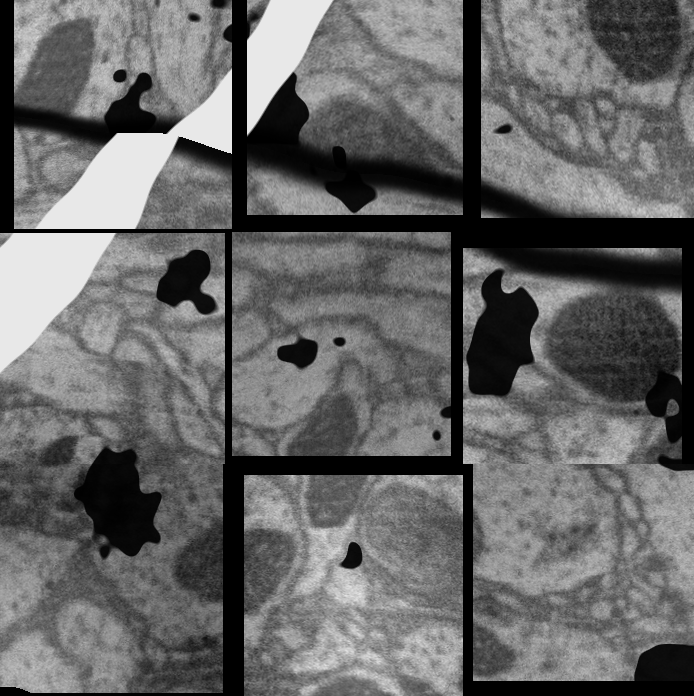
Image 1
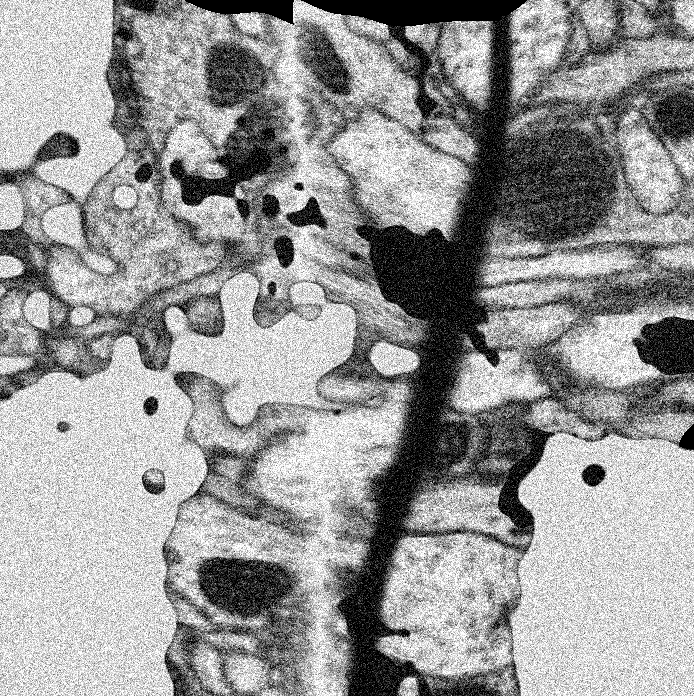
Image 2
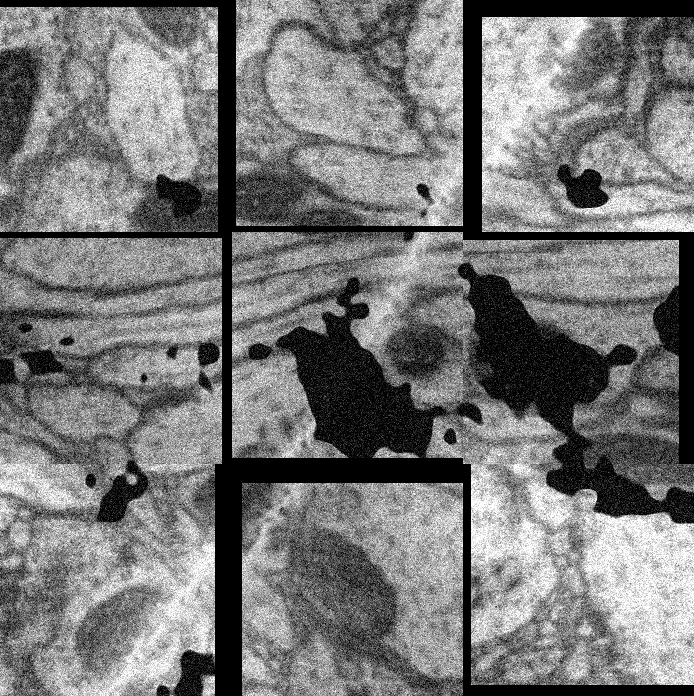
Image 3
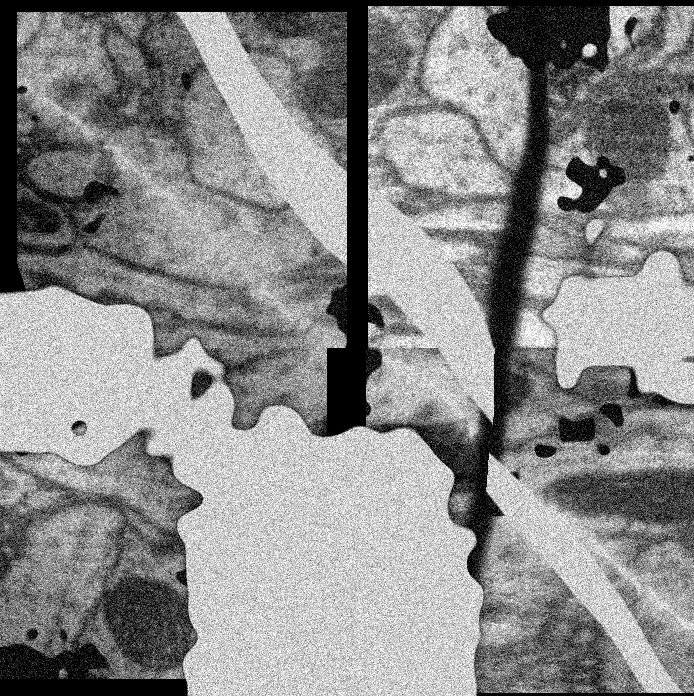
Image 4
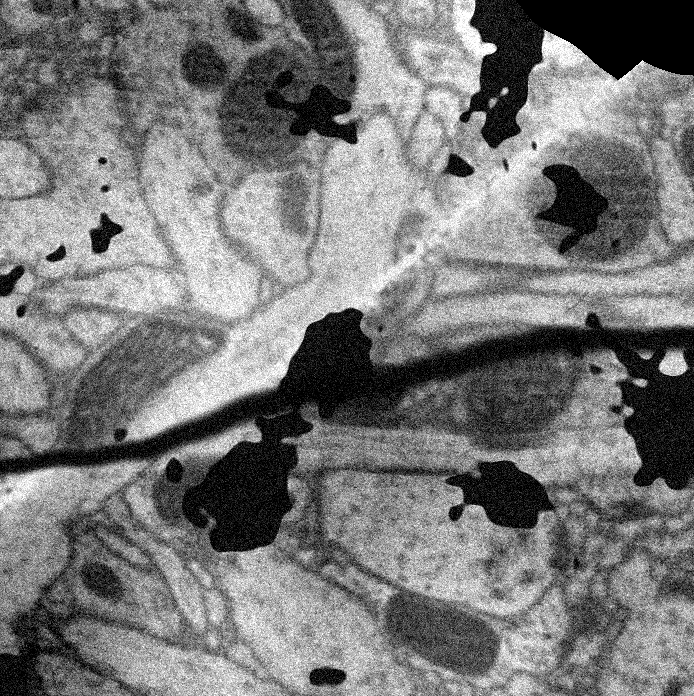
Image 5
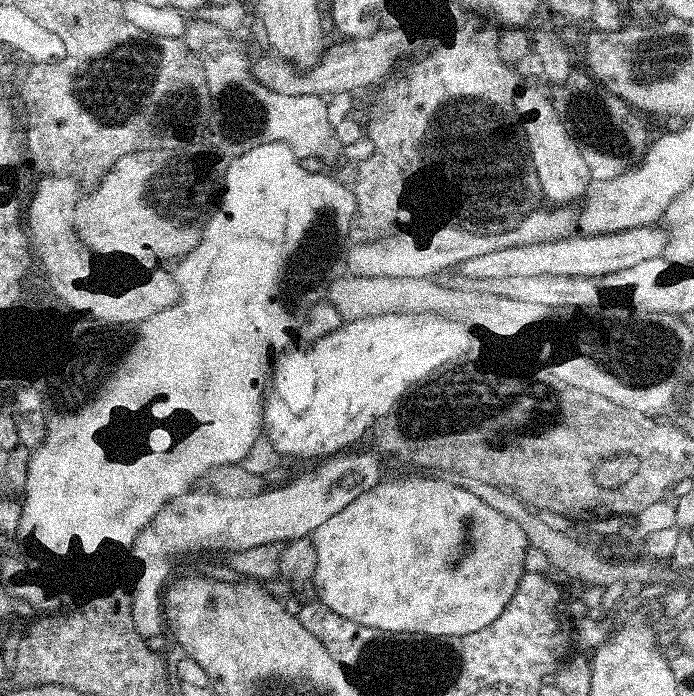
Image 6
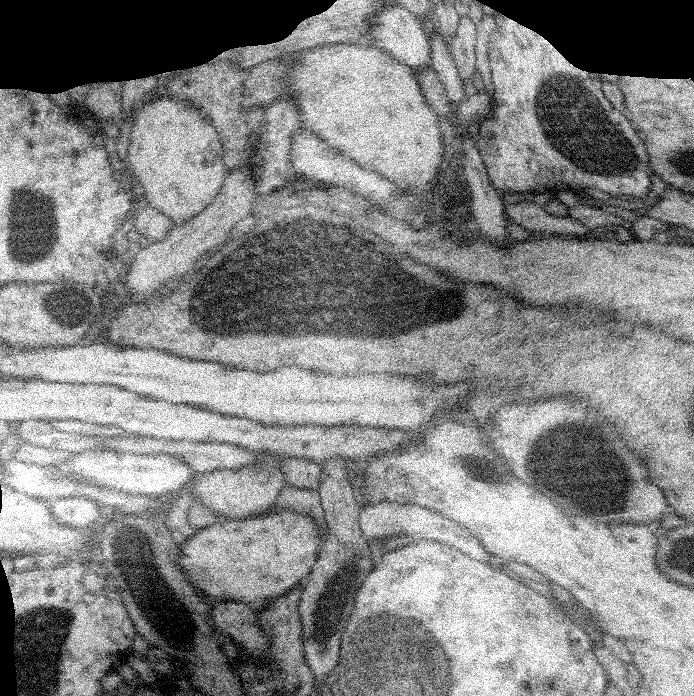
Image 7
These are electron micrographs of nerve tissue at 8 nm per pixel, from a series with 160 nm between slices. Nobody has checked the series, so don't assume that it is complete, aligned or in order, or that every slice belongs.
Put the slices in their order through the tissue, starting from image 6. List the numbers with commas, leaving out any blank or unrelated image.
6, 5, 2, 4, 3, 1, 7

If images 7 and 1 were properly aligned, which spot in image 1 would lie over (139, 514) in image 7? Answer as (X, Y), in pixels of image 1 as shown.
(149, 356)

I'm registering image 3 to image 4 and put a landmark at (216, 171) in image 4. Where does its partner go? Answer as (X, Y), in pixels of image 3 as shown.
(138, 175)

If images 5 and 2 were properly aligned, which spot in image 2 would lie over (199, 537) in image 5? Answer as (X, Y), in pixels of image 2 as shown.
(261, 625)

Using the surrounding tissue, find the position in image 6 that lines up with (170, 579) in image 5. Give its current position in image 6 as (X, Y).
(157, 661)

